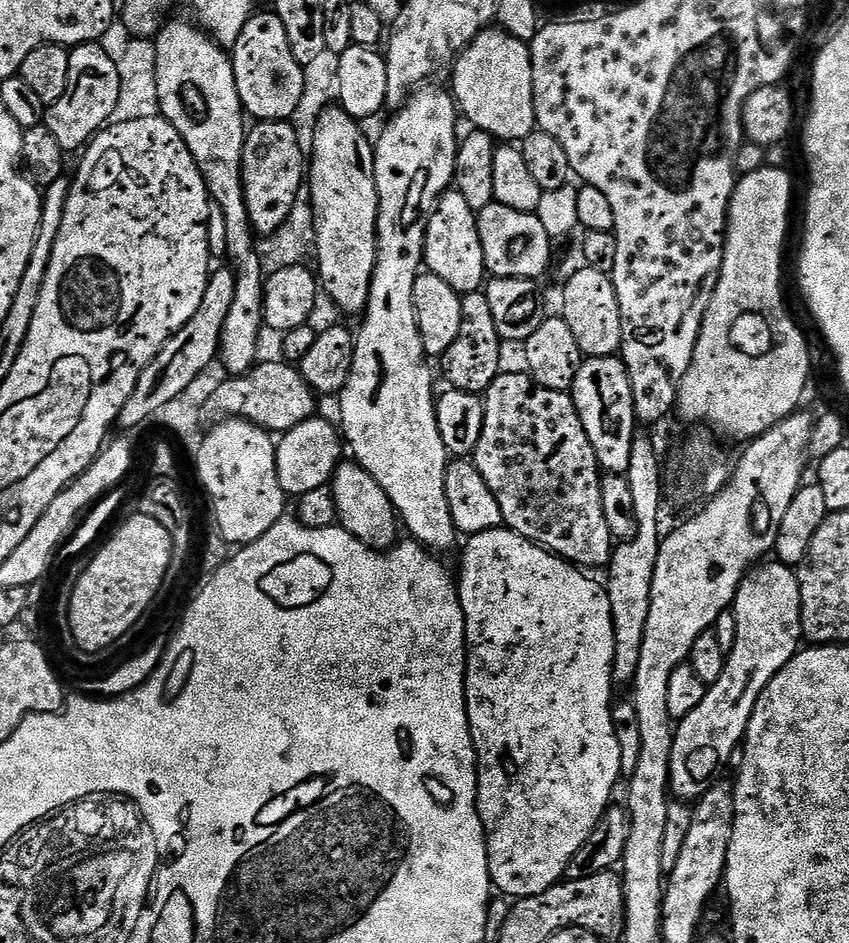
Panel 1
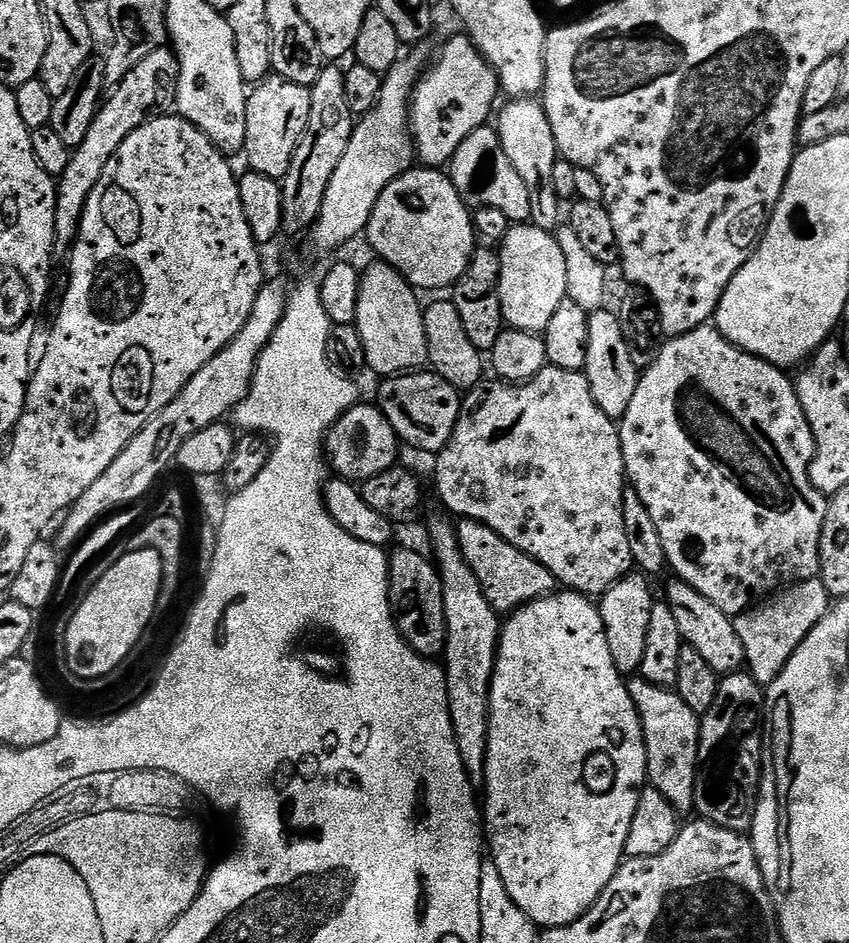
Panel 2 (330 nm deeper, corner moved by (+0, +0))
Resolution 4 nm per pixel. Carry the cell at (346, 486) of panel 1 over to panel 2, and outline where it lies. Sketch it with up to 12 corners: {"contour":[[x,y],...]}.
{"contour":[[400,548],[388,602],[419,656],[443,657],[448,627],[440,569]]}

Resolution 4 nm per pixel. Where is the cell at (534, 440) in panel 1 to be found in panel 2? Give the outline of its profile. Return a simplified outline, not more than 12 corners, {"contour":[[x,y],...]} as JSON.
{"contour":[[583,372],[481,383],[436,492],[603,597],[633,571]]}

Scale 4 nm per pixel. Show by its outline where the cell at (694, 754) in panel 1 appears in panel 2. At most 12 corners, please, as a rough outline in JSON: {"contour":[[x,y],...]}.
{"contour":[[817,578],[735,617],[746,668],[777,680],[829,607]]}

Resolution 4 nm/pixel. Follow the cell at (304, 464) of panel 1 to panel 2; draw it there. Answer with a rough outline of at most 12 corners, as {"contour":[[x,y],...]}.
{"contour":[[357,402],[328,433],[339,479],[397,467],[402,441],[379,407]]}

